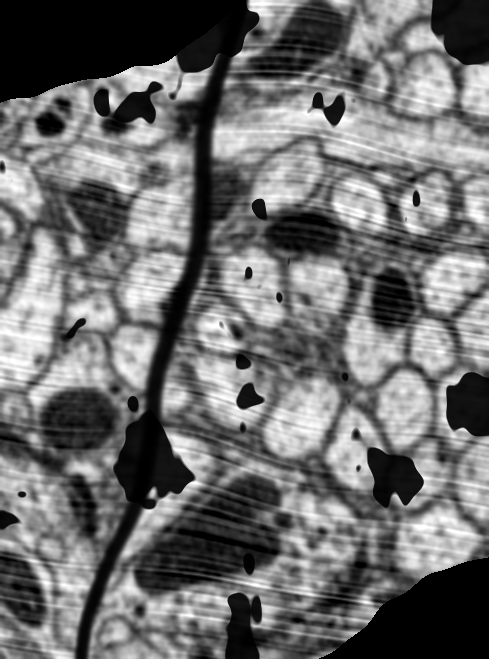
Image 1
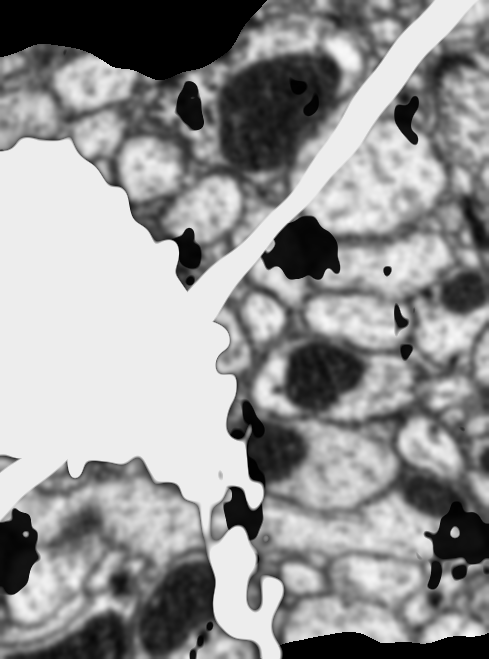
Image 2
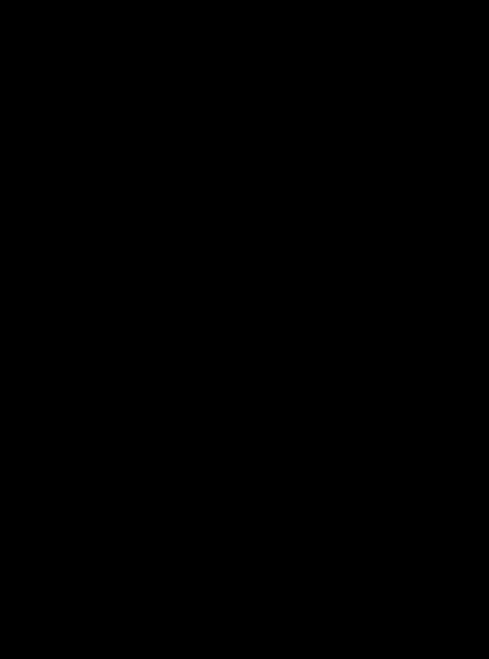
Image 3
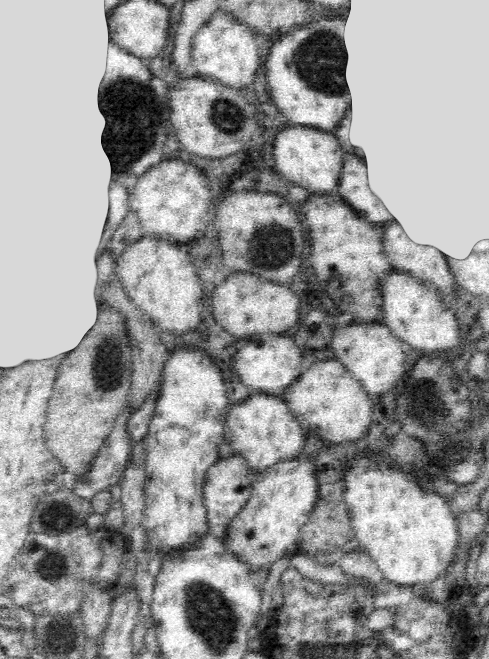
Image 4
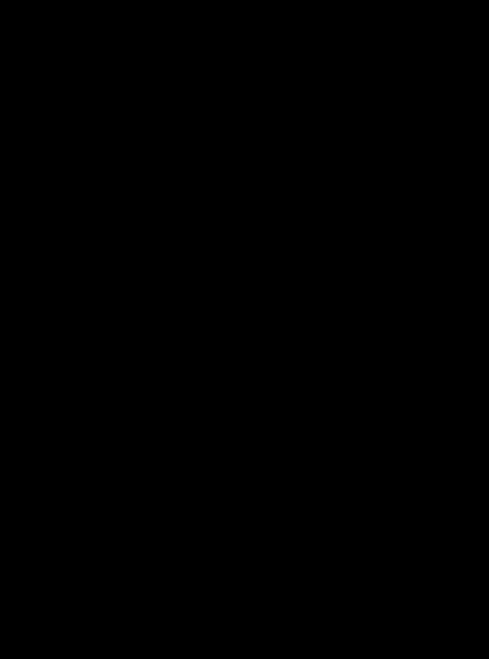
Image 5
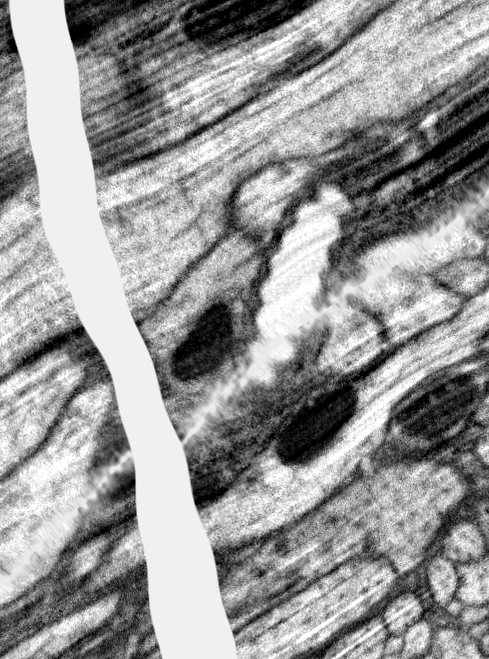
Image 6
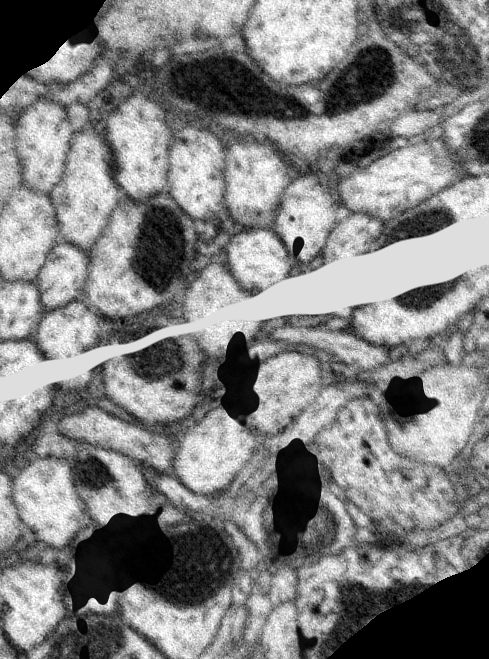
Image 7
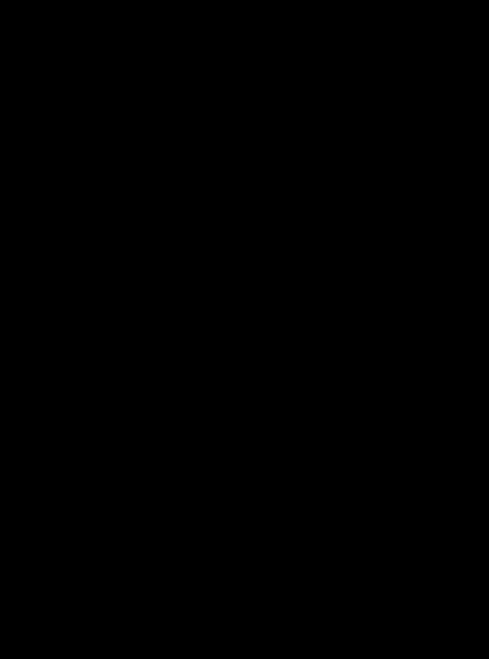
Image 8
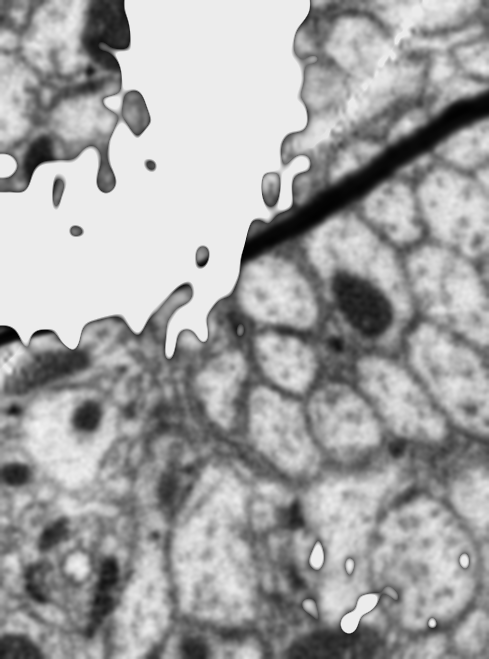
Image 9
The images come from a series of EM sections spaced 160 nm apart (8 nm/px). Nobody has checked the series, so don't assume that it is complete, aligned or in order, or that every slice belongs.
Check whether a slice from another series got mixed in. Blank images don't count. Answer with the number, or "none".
6

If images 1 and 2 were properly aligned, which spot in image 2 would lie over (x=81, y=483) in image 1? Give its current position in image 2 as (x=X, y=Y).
(x=471, y=230)

